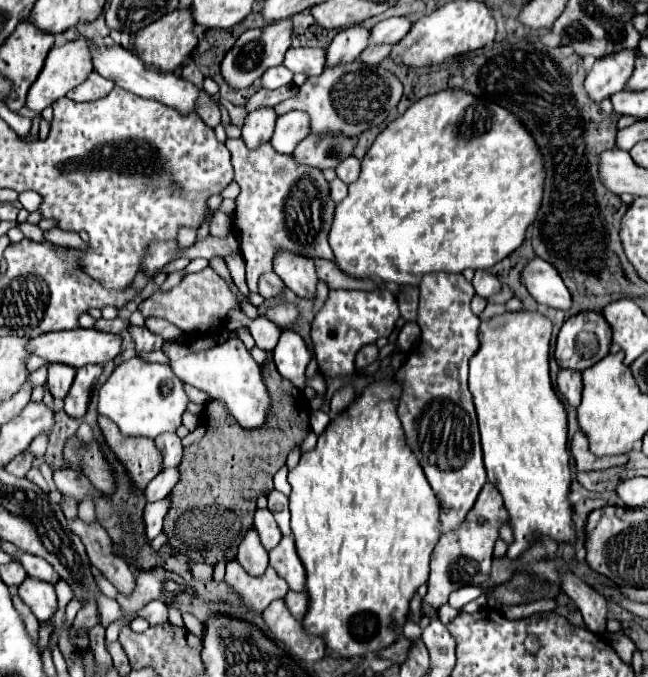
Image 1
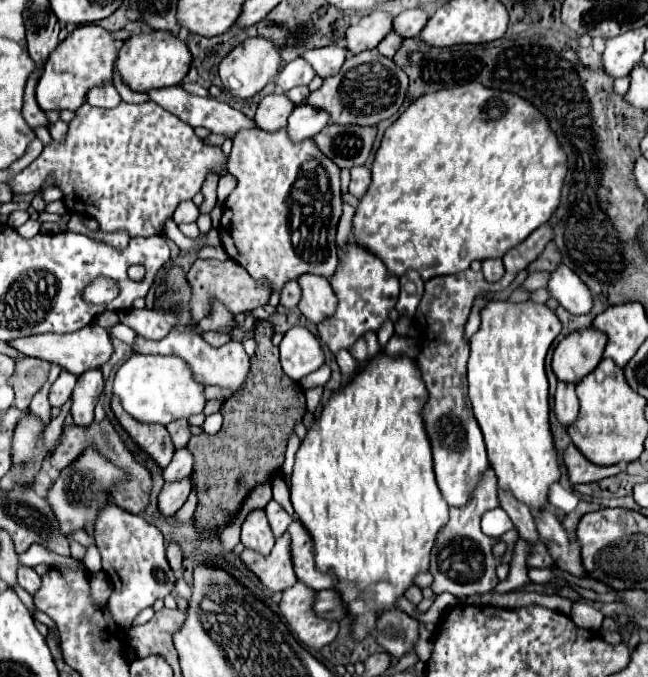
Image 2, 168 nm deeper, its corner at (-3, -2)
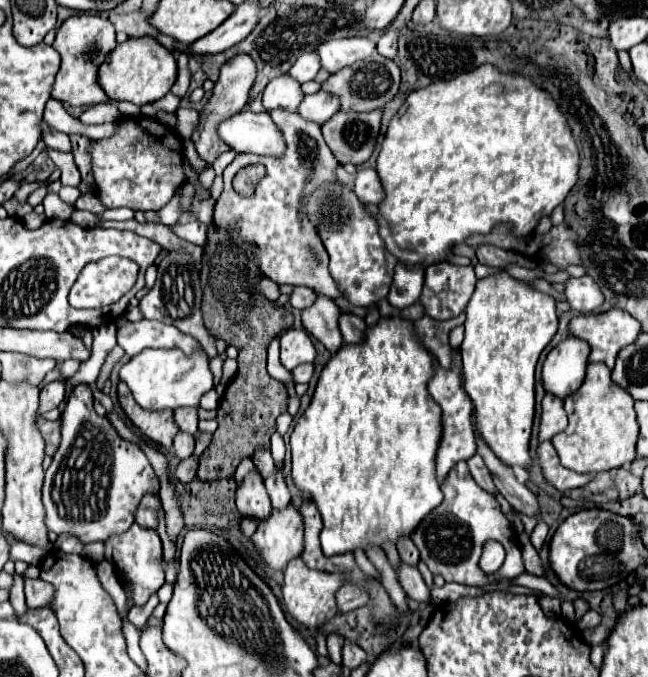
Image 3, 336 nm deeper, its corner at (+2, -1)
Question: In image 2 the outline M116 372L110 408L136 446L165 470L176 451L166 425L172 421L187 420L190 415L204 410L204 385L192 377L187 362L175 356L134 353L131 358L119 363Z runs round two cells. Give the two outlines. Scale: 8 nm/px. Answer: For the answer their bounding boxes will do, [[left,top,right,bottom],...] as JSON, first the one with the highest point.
[[113,353,206,425],[111,397,176,470]]

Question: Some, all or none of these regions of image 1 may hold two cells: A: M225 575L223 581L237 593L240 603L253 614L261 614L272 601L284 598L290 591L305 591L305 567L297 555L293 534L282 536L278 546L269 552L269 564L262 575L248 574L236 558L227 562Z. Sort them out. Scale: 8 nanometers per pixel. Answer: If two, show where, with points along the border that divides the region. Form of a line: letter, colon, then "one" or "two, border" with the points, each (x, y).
A: two, border (268, 564), (284, 579), (291, 590)

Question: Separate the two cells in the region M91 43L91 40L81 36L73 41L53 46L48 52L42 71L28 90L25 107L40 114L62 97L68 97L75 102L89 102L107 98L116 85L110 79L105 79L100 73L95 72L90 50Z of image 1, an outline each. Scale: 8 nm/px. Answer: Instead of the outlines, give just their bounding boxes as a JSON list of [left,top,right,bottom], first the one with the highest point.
[[26,36,95,113],[67,73,115,102]]

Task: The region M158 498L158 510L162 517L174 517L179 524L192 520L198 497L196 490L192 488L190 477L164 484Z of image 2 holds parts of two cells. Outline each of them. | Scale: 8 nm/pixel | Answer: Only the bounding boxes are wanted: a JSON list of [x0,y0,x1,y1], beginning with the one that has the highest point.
[[158,477,192,518],[174,489,198,524]]

